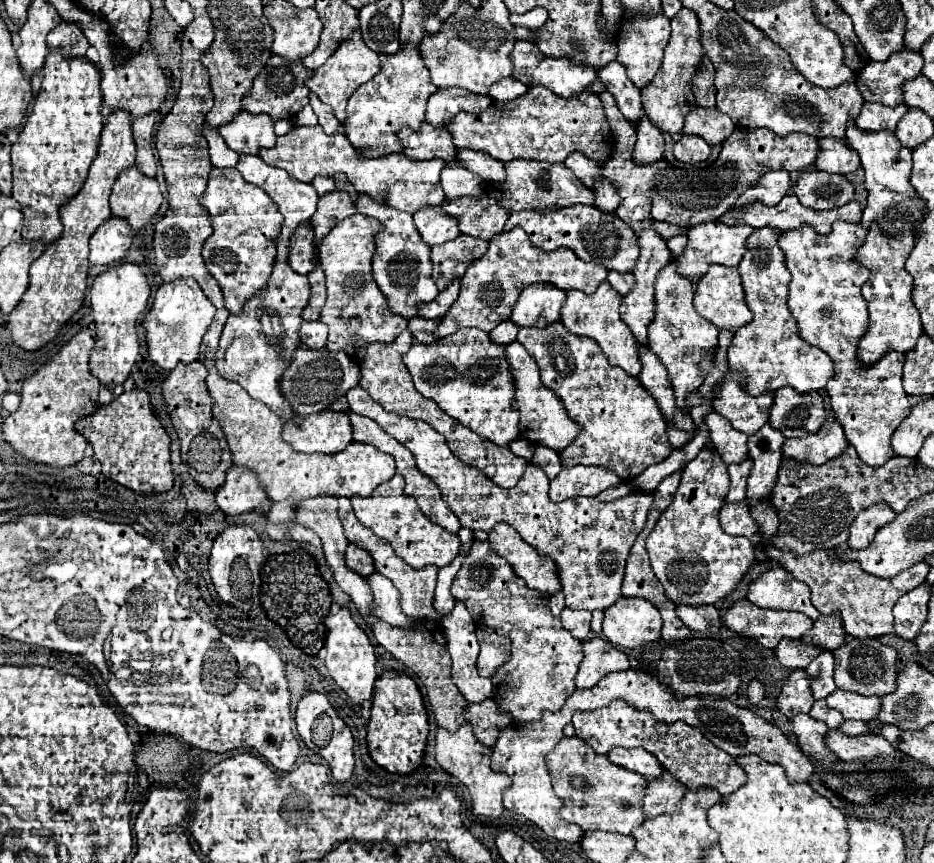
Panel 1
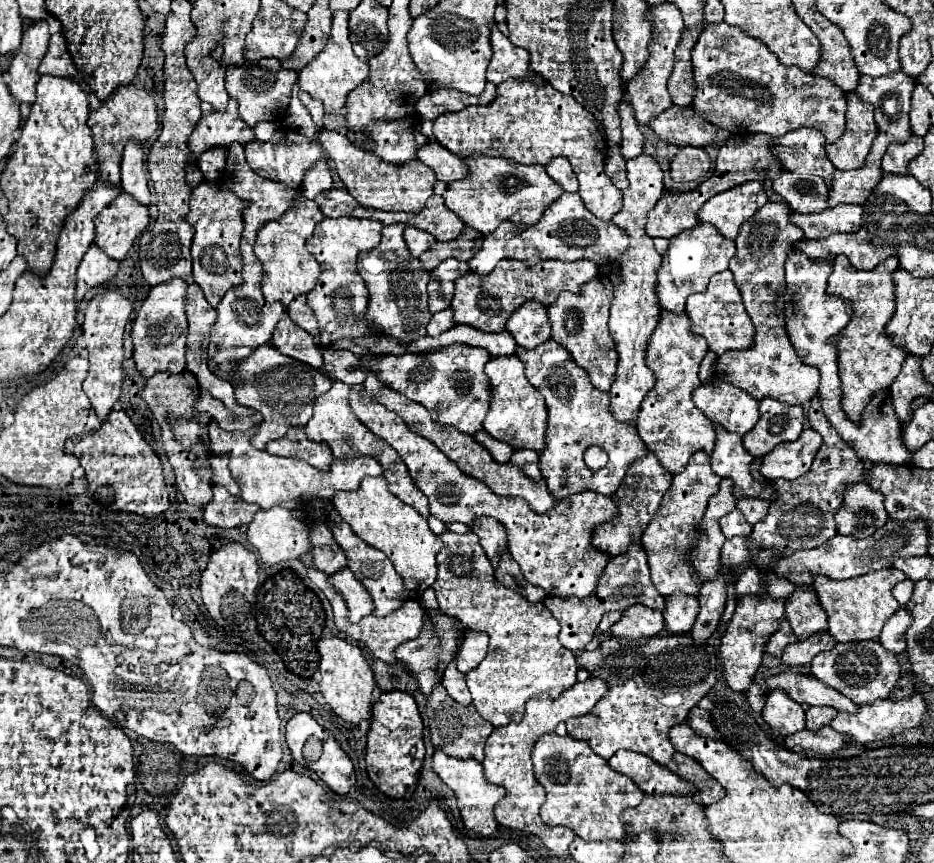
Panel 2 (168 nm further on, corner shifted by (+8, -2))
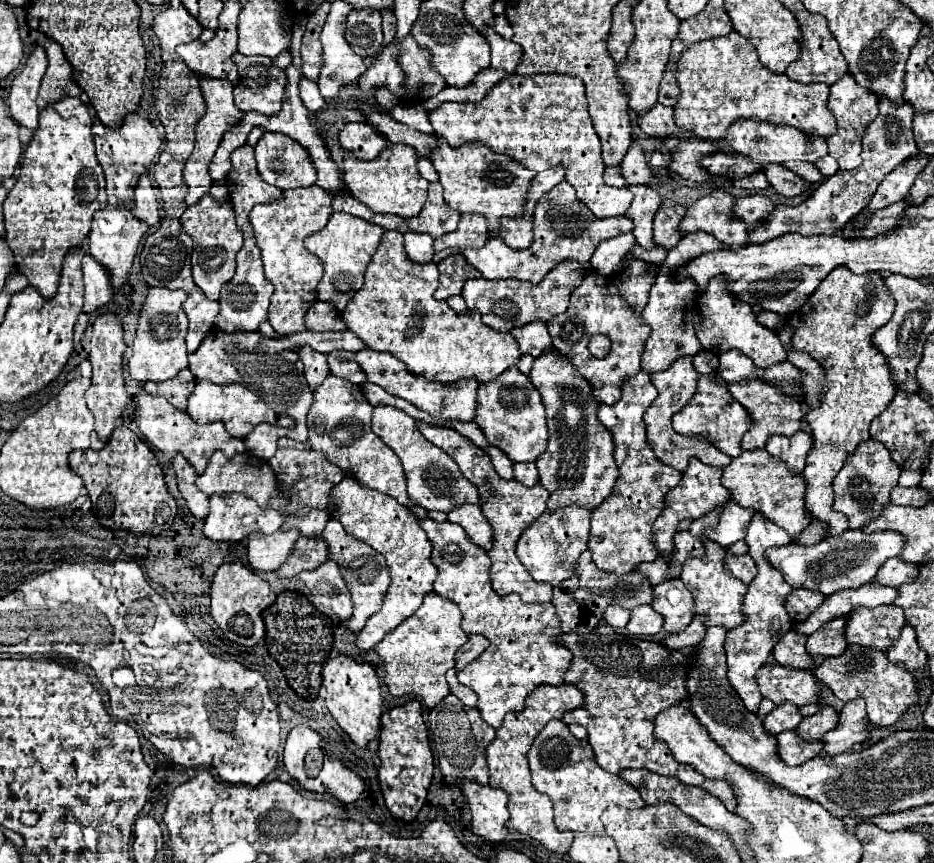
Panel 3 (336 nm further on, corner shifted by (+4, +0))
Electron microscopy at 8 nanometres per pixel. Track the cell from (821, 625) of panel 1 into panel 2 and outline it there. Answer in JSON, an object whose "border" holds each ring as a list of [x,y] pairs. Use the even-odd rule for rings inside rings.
{"border":[[[794,591],[794,599],[786,603],[786,619],[800,641],[814,633],[824,633],[828,627],[828,615],[820,607],[814,591]]]}

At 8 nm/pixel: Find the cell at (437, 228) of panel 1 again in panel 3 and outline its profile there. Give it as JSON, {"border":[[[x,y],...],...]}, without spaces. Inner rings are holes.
{"border":[[[406,233],[404,235],[404,249],[410,261],[414,263],[430,263],[434,257],[434,239],[430,235],[420,233]]]}

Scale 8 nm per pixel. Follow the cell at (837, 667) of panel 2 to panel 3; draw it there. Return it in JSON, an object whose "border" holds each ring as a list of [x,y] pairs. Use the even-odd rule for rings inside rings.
{"border":[[[850,645],[848,651],[840,657],[828,657],[822,665],[814,669],[814,675],[844,703],[862,697],[866,701],[870,723],[876,727],[894,725],[910,705],[918,703],[918,689],[914,677],[910,677],[910,673],[906,673],[902,665],[890,663],[886,653],[862,649],[860,645]]]}

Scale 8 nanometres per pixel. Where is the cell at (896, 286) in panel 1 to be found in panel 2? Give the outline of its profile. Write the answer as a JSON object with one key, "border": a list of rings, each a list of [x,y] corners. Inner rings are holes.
{"border":[[[838,255],[836,261],[834,261],[834,271],[832,271],[830,281],[828,281],[828,291],[830,291],[832,295],[840,295],[840,297],[850,299],[850,301],[854,303],[854,307],[852,307],[852,309],[854,309],[854,315],[852,315],[852,319],[850,319],[850,325],[846,325],[846,329],[840,333],[840,343],[838,343],[838,339],[834,339],[836,345],[838,345],[838,371],[840,371],[840,381],[842,381],[842,407],[844,407],[844,411],[850,415],[850,419],[854,419],[854,421],[858,421],[858,415],[864,411],[864,407],[866,407],[870,395],[874,395],[874,393],[878,393],[878,391],[890,387],[890,383],[896,379],[896,375],[898,375],[898,371],[900,371],[900,367],[902,367],[902,363],[904,363],[904,359],[906,359],[906,351],[902,351],[902,347],[898,347],[898,345],[894,343],[894,337],[892,337],[892,335],[886,335],[886,325],[890,323],[890,319],[892,319],[892,315],[894,315],[894,299],[896,299],[896,291],[894,291],[892,273],[894,273],[896,269],[898,269],[898,257],[888,257],[886,261],[878,263],[874,269],[864,271],[864,269],[856,269],[844,255]]]}

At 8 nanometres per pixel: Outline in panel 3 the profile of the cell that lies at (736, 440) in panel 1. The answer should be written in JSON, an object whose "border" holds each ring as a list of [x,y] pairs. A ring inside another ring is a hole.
{"border":[[[766,449],[758,451],[742,451],[742,455],[734,457],[732,463],[724,469],[722,475],[722,485],[730,489],[732,499],[742,505],[750,507],[762,517],[770,519],[778,527],[782,527],[790,539],[794,541],[802,529],[808,527],[810,517],[806,517],[806,507],[804,507],[804,497],[806,497],[806,479],[802,473],[790,473],[786,463],[768,455]]]}

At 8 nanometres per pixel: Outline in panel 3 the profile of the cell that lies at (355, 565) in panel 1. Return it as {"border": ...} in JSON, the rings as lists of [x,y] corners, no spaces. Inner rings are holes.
{"border":[[[298,537],[288,559],[282,563],[282,567],[276,571],[276,575],[294,577],[300,571],[310,571],[310,569],[318,567],[320,561],[326,561],[326,545],[322,545],[322,539]]]}

